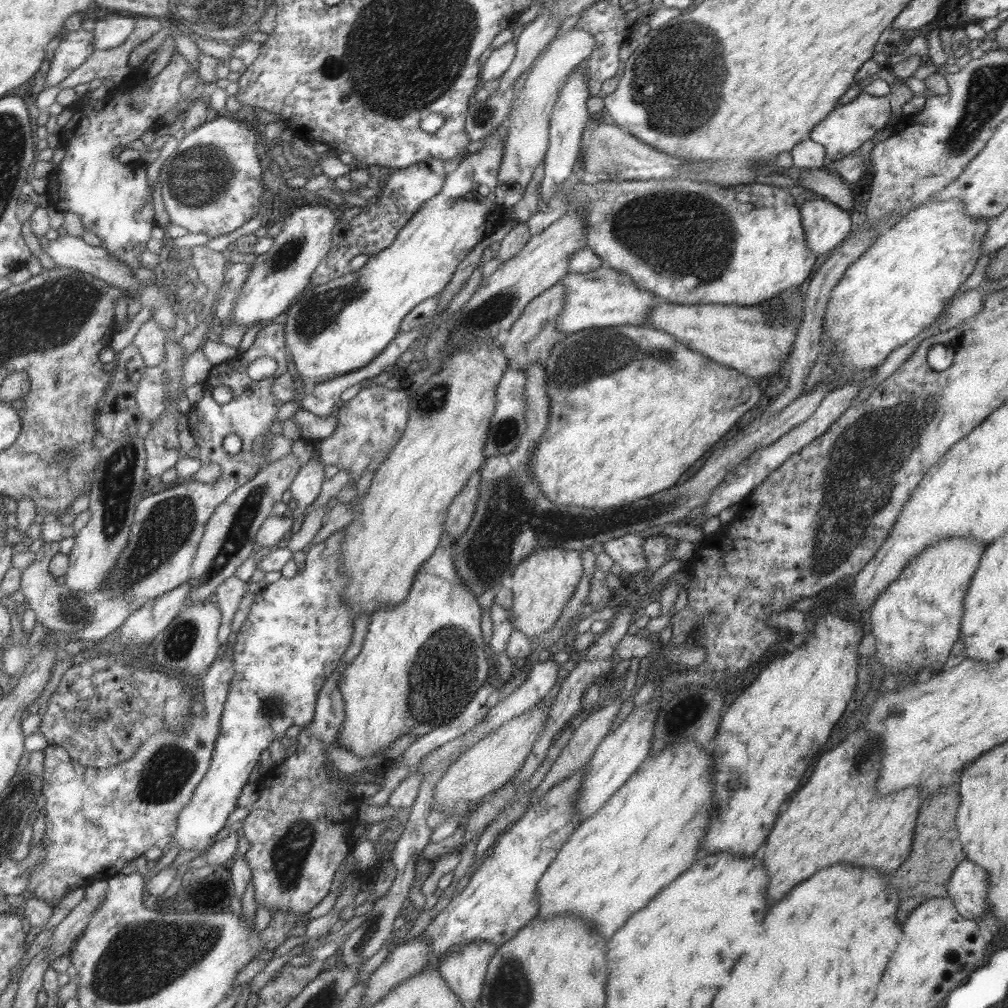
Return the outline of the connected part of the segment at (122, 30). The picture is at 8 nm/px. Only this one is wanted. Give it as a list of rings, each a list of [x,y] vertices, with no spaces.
[[[109,12],[103,20],[94,22],[93,48],[107,50],[119,46],[133,31],[136,16],[122,12]]]

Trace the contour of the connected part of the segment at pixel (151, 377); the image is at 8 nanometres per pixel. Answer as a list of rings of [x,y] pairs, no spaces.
[[[161,365],[146,367],[134,394],[139,412],[149,420],[150,428],[163,412],[163,376],[164,369]]]

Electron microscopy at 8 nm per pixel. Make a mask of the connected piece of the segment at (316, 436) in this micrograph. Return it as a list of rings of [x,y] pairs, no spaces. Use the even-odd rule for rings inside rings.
[[[300,406],[291,418],[295,418],[299,435],[311,443],[328,438],[337,427],[337,417],[334,415],[329,414],[327,417],[319,418]]]

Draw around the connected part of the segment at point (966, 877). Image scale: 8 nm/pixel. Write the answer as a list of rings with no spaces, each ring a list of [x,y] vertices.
[[[965,858],[953,869],[947,881],[946,894],[953,901],[959,916],[973,920],[986,913],[987,889],[987,872]]]

